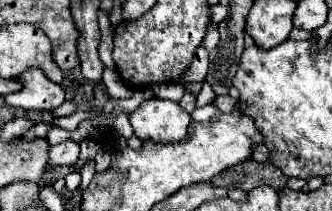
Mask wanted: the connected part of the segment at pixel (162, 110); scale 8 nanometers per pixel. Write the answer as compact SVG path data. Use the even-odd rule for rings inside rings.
M152 97L130 115L130 125L138 139L168 145L186 137L190 115L174 101Z

